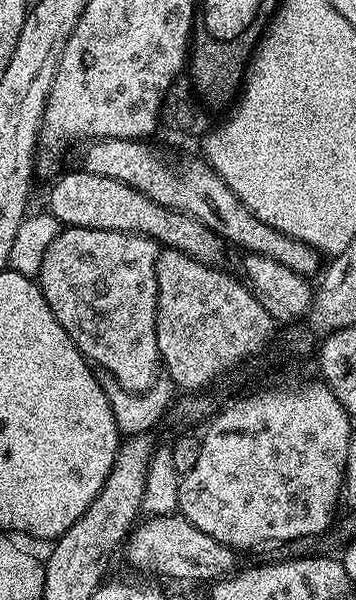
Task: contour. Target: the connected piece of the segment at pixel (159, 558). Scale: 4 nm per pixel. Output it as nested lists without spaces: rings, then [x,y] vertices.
[[[174,513],[172,515],[155,515],[138,522],[123,547],[123,555],[129,558],[133,567],[141,571],[150,571],[153,575],[166,575],[169,579],[186,579],[189,583],[201,583],[204,579],[216,581],[234,574],[237,563],[234,548],[215,541],[215,537],[207,537],[203,529],[195,529],[191,521],[187,521],[184,515]]]

